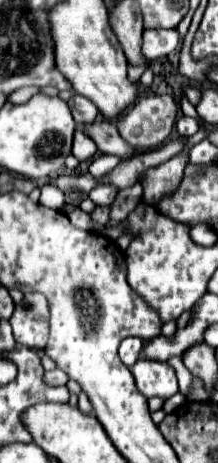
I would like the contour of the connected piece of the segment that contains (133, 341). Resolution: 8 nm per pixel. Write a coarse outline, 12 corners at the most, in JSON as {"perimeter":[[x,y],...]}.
{"perimeter":[[126,337],[120,345],[122,363],[132,367],[140,357],[140,337]]}

